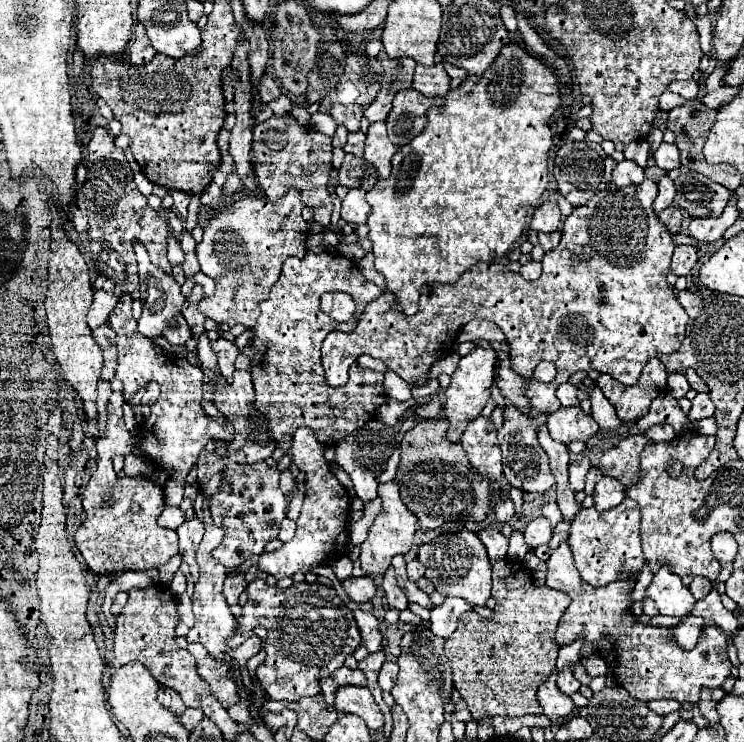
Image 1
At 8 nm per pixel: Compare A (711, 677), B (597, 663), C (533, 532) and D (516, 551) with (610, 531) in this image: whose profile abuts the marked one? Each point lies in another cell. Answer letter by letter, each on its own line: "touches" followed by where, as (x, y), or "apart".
A: touches (587, 581)
B: apart
C: apart
D: apart

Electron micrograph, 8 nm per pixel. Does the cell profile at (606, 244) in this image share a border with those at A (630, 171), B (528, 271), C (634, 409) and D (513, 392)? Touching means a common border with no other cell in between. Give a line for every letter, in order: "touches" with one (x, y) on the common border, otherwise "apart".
A: touches (627, 185)
B: touches (533, 279)
C: touches (638, 378)
D: touches (524, 379)

